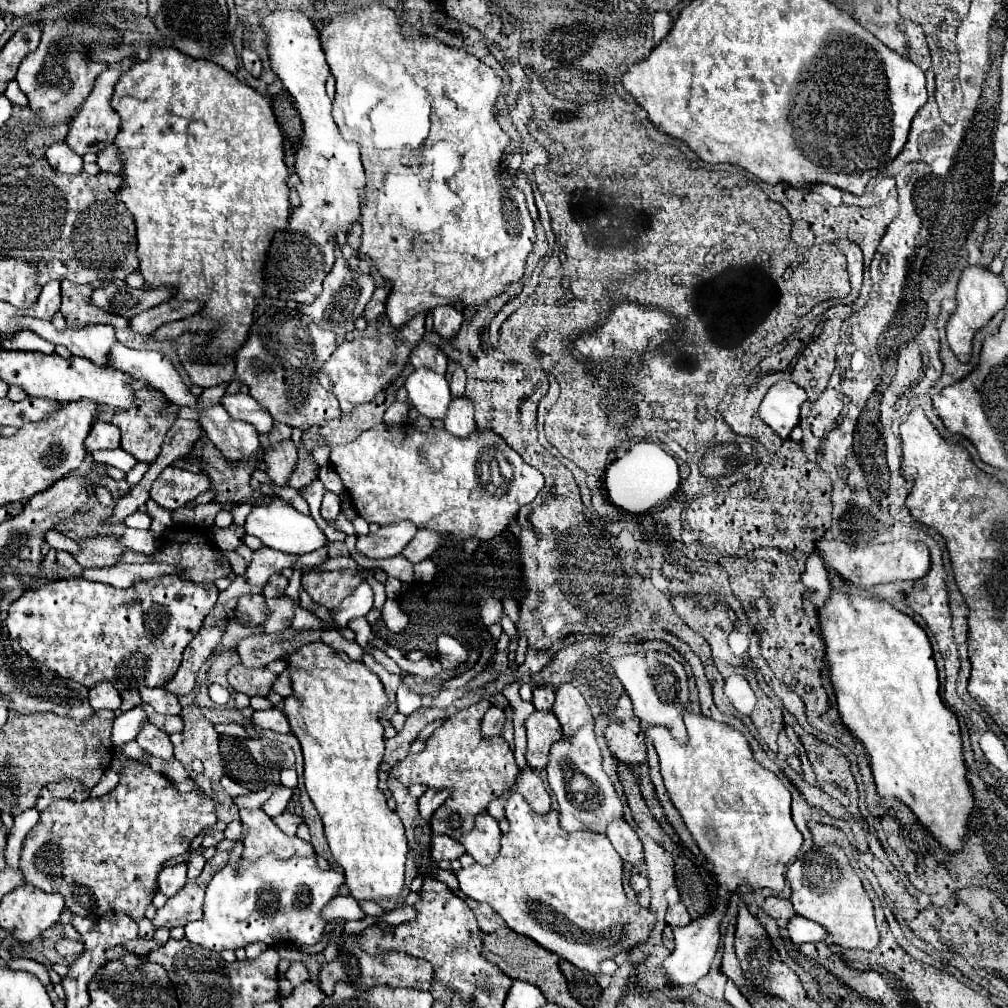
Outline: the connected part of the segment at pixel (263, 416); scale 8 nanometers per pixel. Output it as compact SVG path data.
M233 394L233 396L223 396L223 408L229 412L229 416L233 420L241 420L241 422L247 422L251 426L255 426L255 430L259 434L269 434L271 428L273 428L273 418L271 414L261 408L261 404L251 398L249 394Z

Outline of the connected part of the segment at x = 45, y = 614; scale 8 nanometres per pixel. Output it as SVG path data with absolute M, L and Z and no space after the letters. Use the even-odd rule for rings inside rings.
M179 576L167 578L141 580L127 590L85 578L57 580L37 590L25 590L9 608L9 636L35 664L47 666L57 676L79 682L85 688L93 688L97 682L111 682L117 690L137 690L139 686L161 688L177 672L185 646L199 632L219 594L215 584L197 584Z

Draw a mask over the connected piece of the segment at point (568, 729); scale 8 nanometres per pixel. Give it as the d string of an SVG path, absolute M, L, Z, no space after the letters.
M561 684L555 696L557 700L553 706L553 714L563 726L563 736L571 738L579 728L583 728L587 722L593 720L591 710L581 692L571 684Z

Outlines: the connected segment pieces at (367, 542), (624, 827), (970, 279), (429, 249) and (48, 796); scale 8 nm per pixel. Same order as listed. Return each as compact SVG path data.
M397 522L393 526L383 526L375 534L357 536L357 550L367 558L391 558L401 554L401 550L411 542L417 528L411 522Z
M625 820L613 822L607 830L607 836L609 836L611 844L615 846L615 850L619 852L619 856L623 858L623 862L631 864L633 868L641 868L639 872L645 872L643 870L645 868L645 856L643 856L641 840Z
M967 266L963 270L959 286L957 286L957 310L955 310L955 314L947 322L949 346L951 346L953 354L961 362L969 362L971 360L975 332L985 328L989 324L989 320L999 310L1005 308L1005 304L1007 304L1007 288L1003 284L1001 274L991 274L987 268L973 268L973 266Z
M381 2L365 6L357 12L349 12L341 18L335 18L333 22L327 22L319 30L319 34L321 34L321 40L325 38L325 58L337 80L337 92L333 100L335 124L339 126L339 132L345 140L357 142L361 148L361 162L367 176L367 188L365 188L365 202L361 210L363 242L359 246L359 252L369 256L377 266L377 272L391 284L391 292L385 302L385 314L391 326L401 328L417 314L431 312L437 306L445 306L445 304L459 306L459 308L481 306L487 300L495 298L497 294L503 294L509 284L523 278L525 262L535 242L535 230L533 230L533 220L529 216L529 210L525 206L523 192L519 192L513 186L509 172L503 166L499 166L503 152L511 144L509 136L501 130L501 126L493 118L495 116L493 106L501 92L501 78L497 78L489 66L483 66L483 62L477 62L477 58L473 58L465 50L445 46L443 42L437 42L433 38L425 38L419 34L403 36L401 24L397 22L395 12Z
M61 780L53 786L45 786L45 790L41 790L39 800L37 800L37 810L45 810L53 800L87 800L89 798L89 790L83 790L79 786L79 782L73 780Z

